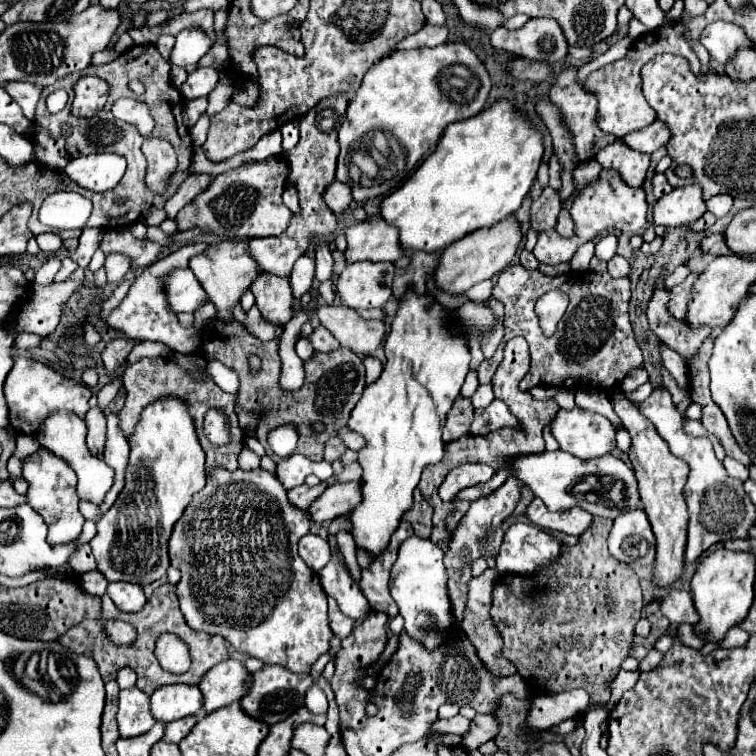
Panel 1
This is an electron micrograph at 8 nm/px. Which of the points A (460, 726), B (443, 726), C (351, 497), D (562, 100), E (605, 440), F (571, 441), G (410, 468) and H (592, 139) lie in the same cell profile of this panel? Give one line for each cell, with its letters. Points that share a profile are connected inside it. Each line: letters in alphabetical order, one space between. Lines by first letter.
A B
C
D H
E F
G

